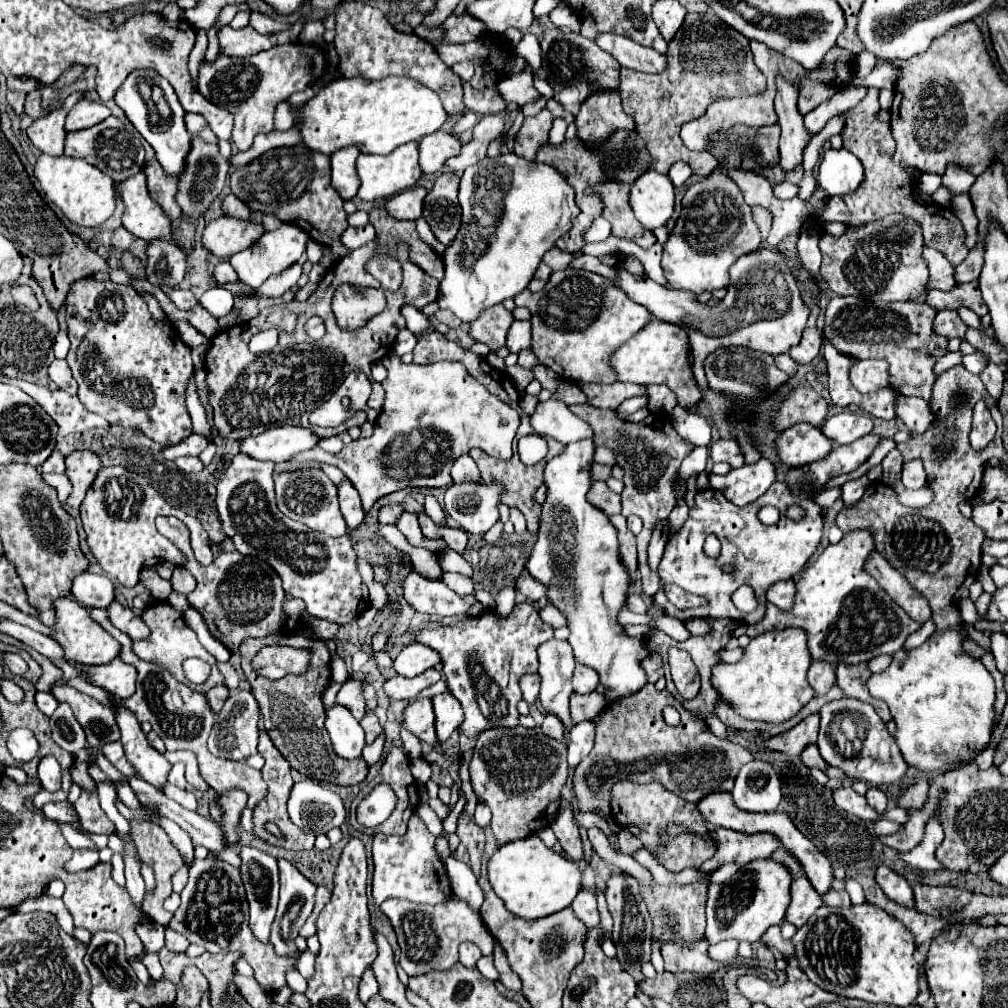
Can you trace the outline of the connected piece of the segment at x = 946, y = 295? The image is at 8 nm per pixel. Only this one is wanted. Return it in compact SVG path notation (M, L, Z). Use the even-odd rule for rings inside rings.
M970 281L970 283L964 283L964 285L956 285L950 291L930 289L926 303L930 303L938 311L942 311L942 309L958 309L960 305L964 305L964 307L970 307L980 317L988 313L986 305L984 305L984 301L980 297L978 281Z

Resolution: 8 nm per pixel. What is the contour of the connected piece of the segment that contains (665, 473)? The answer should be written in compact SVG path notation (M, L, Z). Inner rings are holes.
M570 405L572 413L594 429L594 443L606 445L618 455L618 463L624 467L624 491L622 491L622 515L628 517L630 513L642 517L644 529L636 537L638 539L638 567L642 575L642 588L646 595L653 596L660 587L663 587L658 573L652 573L646 565L646 547L652 533L652 527L658 519L668 519L670 511L674 509L676 497L672 493L672 479L682 463L682 459L694 449L694 445L686 443L678 437L678 433L668 425L666 419L652 423L638 423L626 425L626 421L618 421L614 411L610 409L592 409L592 405Z

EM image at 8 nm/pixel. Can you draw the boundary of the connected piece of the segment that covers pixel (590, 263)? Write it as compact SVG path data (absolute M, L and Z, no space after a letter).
M580 253L580 257L576 255L574 261L572 261L572 267L574 269L586 269L586 271L592 271L592 273L598 273L602 277L608 277L608 279L616 281L616 267L610 267L610 265L602 263L594 255L584 255L584 253Z

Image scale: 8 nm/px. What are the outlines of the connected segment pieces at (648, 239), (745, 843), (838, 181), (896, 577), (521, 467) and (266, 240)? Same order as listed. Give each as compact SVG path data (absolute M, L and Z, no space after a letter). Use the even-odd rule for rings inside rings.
M610 183L600 187L600 197L604 201L604 213L612 223L612 235L618 235L622 239L630 239L642 249L650 249L656 243L656 237L652 231L646 231L638 219L632 213L632 207L628 203L630 185L626 183Z
M718 827L716 837L718 837L718 851L714 853L714 857L708 863L704 863L700 867L700 871L704 871L704 873L710 873L724 863L746 865L752 859L768 857L770 853L774 853L776 849L782 847L780 843L776 843L776 837L772 837L772 833L748 835L748 833L736 833L732 829Z
M828 149L822 157L818 185L828 195L848 195L864 181L862 163L846 149Z
M878 551L870 555L866 569L878 581L878 585L892 597L892 601L896 601L912 617L912 621L926 623L932 617L928 601L916 589L912 589L910 583L900 573L896 573L896 569L890 567Z
M472 449L472 451L470 451L470 457L476 461L476 465L478 465L480 473L482 473L484 483L498 483L498 485L504 485L502 503L506 503L508 507L518 507L518 509L524 513L526 521L528 521L528 531L530 531L530 535L536 537L538 519L540 519L540 505L532 501L532 495L534 495L536 487L542 485L542 467L544 467L546 459L540 461L540 463L536 463L536 465L532 465L532 467L528 467L528 465L524 465L524 463L518 459L516 453L514 453L512 459L500 461L500 459L492 459L490 455L486 455L486 453L480 451L480 449Z
M282 223L276 231L266 231L248 249L242 249L240 253L234 253L228 261L236 269L236 273L238 273L238 277L240 277L242 283L250 285L252 289L258 289L266 277L270 277L274 273L282 273L284 269L288 269L290 265L294 265L300 259L300 255L304 253L306 241L308 241L308 235L300 227Z

